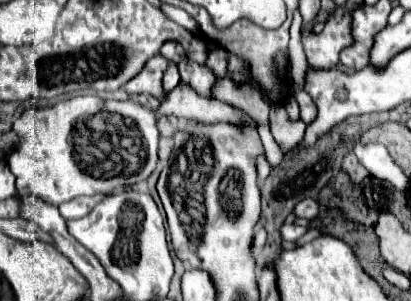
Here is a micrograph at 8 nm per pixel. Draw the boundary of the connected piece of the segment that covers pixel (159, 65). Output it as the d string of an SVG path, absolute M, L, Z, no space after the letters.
M156 54L156 58L150 58L150 62L146 62L146 68L142 68L126 86L124 90L130 96L138 96L138 94L148 94L148 96L156 96L156 98L164 98L166 92L162 88L162 76L168 68L170 60L164 58L162 54Z

